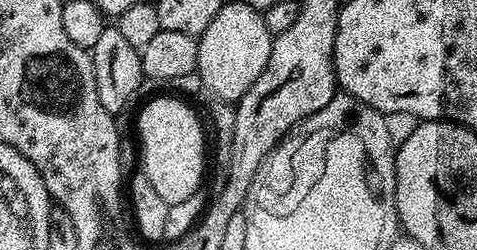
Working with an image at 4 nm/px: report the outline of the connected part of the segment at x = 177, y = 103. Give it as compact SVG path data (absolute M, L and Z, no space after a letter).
M182 97L155 98L139 114L139 142L143 145L142 173L167 206L193 196L204 185L203 169L207 166L207 142L195 110Z

